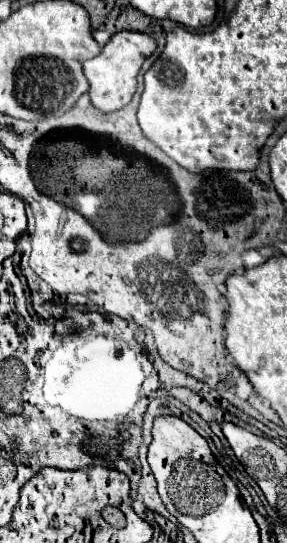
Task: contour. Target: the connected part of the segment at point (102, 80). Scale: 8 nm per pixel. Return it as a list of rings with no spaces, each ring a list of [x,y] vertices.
[[[120,31],[120,33],[112,35],[112,39],[100,47],[100,55],[96,55],[94,59],[88,59],[84,63],[84,75],[90,83],[88,95],[90,95],[92,105],[104,113],[118,111],[124,105],[128,105],[136,91],[136,85],[138,85],[136,75],[138,75],[144,59],[148,55],[152,55],[154,49],[156,49],[156,41],[146,33]]]

